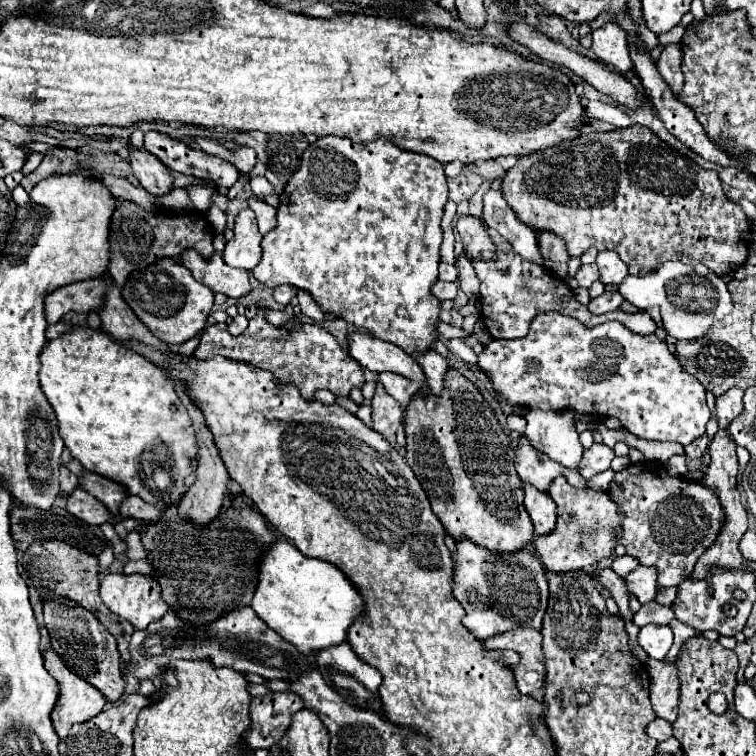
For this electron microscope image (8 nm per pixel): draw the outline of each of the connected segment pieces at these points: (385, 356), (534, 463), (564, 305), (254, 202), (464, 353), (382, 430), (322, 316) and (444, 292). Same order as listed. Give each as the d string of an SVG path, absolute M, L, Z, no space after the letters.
M352 333L348 351L364 369L374 373L384 373L384 371L398 373L408 381L422 385L422 391L420 391L422 395L428 393L426 377L420 365L402 347L370 337L368 333Z
M520 437L520 443L516 447L516 471L522 481L532 483L540 491L548 491L550 481L556 479L558 475L566 475L568 483L574 487L586 485L586 479L582 479L580 473L570 471L558 465L556 461L550 461L550 457L546 457L544 453L538 453L538 449L534 449L530 441L526 441L524 437Z
M488 229L488 231L492 235L494 243L496 243L496 259L492 259L492 261L474 261L474 269L476 269L476 275L480 279L480 303L482 303L484 325L488 327L488 331L494 339L524 337L528 333L530 321L540 311L560 311L568 317L576 317L586 327L594 327L594 325L600 325L608 319L616 319L616 321L624 323L628 329L632 329L634 333L640 333L640 335L654 333L656 323L652 321L652 317L646 311L638 311L634 315L624 313L620 309L612 311L612 313L604 313L604 315L590 313L586 309L586 305L582 305L574 299L572 289L560 277L548 273L540 265L534 265L534 263L522 259L512 249L512 245L504 237L498 235L498 231L494 231L494 229Z
M252 197L252 199L248 201L248 205L250 205L250 209L256 213L258 227L260 227L260 231L262 231L262 235L266 235L268 231L272 231L274 225L276 225L276 209L270 207L270 205L266 205L266 203L264 203L262 199L258 199L258 197Z
M463 338L458 339L458 341L450 341L449 347L451 351L456 353L463 361L473 364L480 369L476 354L473 352L473 349L464 342Z
M378 381L378 389L372 401L372 429L380 433L396 451L404 453L404 449L396 443L396 427L404 419L404 409L394 401Z
M298 291L298 303L300 303L300 307L302 307L302 313L304 315L308 315L310 319L314 319L314 321L330 321L335 320L336 317L334 315L330 315L328 313L322 313L320 311L320 307L316 305L316 301L310 297L310 293L306 293L306 291Z
M438 281L434 285L434 293L438 299L456 299L456 293L458 293L458 285L456 283L450 283L450 281Z

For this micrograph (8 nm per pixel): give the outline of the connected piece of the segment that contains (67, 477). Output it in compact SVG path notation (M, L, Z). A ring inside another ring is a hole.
M60 465L60 491L68 493L74 491L76 487L78 487L78 477L66 465Z

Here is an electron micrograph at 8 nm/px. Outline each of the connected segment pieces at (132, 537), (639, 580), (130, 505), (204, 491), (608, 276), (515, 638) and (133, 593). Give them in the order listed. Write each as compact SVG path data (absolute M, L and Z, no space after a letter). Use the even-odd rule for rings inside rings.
M128 533L128 535L124 537L124 543L128 545L128 549L126 549L126 553L124 553L128 559L138 561L138 559L144 559L144 557L146 557L146 551L144 551L144 547L142 547L142 543L140 543L138 533Z
M640 565L626 577L626 587L638 597L642 605L654 601L654 597L658 595L658 569Z
M128 495L120 505L120 517L134 517L140 521L156 521L166 509L158 509L158 505L146 505L140 497Z
M172 379L174 387L176 387L176 393L180 397L180 401L186 405L188 413L190 413L190 419L192 419L192 427L196 431L196 439L198 439L198 457L196 457L196 481L186 489L186 493L182 495L182 501L178 505L178 515L180 517L186 517L186 519L192 519L196 523L210 523L220 507L222 507L222 501L226 497L226 489L228 489L228 473L226 473L226 467L220 459L220 453L214 445L214 439L212 439L212 433L210 429L206 427L204 423L204 413L198 409L198 405L192 403L192 399L188 397L190 393L184 389L186 383L184 381L178 381L178 379Z
M600 251L596 263L600 267L600 273L602 273L600 279L604 285L610 285L610 283L618 285L628 275L626 263L614 251Z
M518 627L514 631L506 631L498 637L490 637L484 641L486 649L512 649L520 653L520 663L514 667L516 685L520 693L530 695L534 689L544 685L544 653L542 653L542 633L530 627Z
M110 573L100 583L100 597L112 613L116 613L118 617L132 623L134 629L146 629L150 623L160 621L162 615L168 611L168 605L164 601L160 603L158 583L146 575L124 575L124 573L112 575Z

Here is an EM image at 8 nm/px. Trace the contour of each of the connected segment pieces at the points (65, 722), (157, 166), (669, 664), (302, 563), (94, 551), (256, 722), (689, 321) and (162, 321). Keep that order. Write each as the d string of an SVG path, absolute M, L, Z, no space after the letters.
M52 649L44 653L44 667L60 685L60 699L52 711L52 723L58 737L64 739L72 725L96 717L106 705L106 697L90 683L68 671Z
M130 145L130 165L136 179L152 195L164 195L172 189L172 177L166 165L144 147Z
M648 659L646 665L650 673L650 701L654 705L654 713L674 723L678 717L678 691L680 691L676 661Z
M278 541L260 563L260 583L252 607L268 627L292 641L302 653L346 641L346 631L364 615L364 597L334 565L302 555L292 543Z
M12 505L10 507L10 531L16 541L16 549L20 549L20 551L26 551L32 543L46 541L46 539L48 541L50 539L66 541L90 555L100 555L108 545L108 539L102 535L100 527L86 525L84 521L78 521L74 515L70 515L66 509L60 509L60 507L52 507L52 509L44 511L44 509L34 509L34 507L20 507L18 509L18 505Z
M272 693L268 697L254 697L250 707L252 727L246 733L246 743L252 749L262 749L278 743L284 731L290 729L292 715L304 709L304 701L294 693Z
M666 261L648 275L628 275L620 283L618 291L638 309L658 305L664 329L676 339L702 337L710 329L714 319L722 319L730 313L730 309L734 309L728 283L724 283L722 277L710 271L706 265L684 265L680 261Z
M160 259L142 271L134 271L122 287L122 297L138 319L168 345L180 345L200 335L214 305L214 293L198 283L178 259Z

